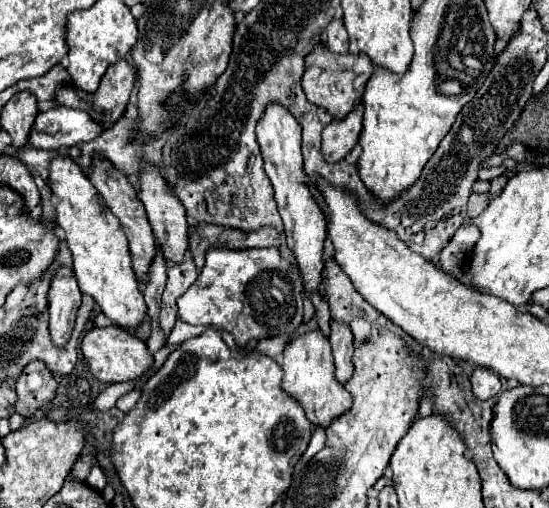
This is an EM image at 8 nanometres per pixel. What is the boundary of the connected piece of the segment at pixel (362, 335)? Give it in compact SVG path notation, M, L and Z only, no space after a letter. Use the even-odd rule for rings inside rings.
M358 318L353 320L350 324L350 329L354 335L354 344L357 348L362 342L368 340L371 335L371 326L368 325L365 319Z

